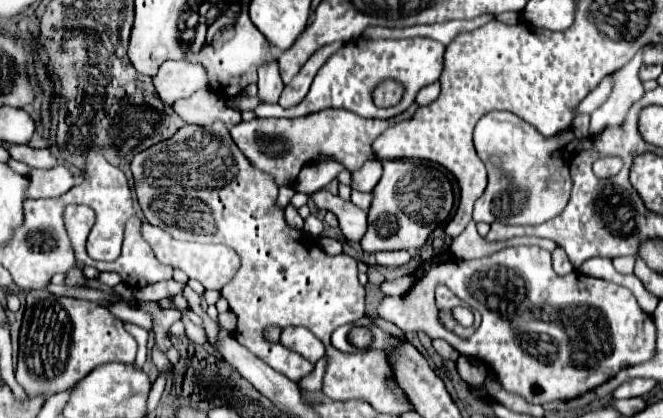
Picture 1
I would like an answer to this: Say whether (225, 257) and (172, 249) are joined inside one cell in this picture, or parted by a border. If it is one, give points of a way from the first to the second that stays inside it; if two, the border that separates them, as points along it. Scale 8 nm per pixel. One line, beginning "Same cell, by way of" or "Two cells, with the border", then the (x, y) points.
Same cell, by way of (198, 251)

